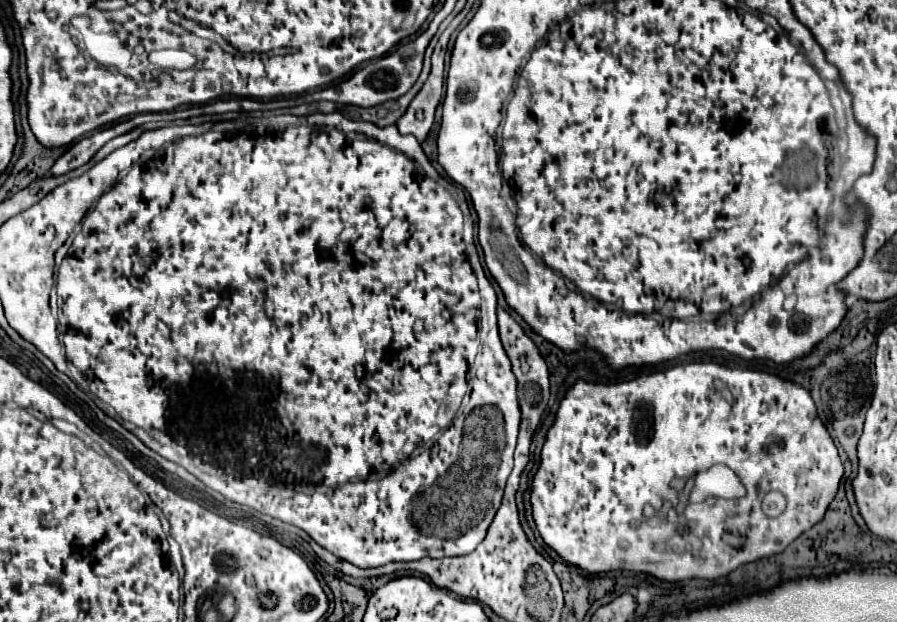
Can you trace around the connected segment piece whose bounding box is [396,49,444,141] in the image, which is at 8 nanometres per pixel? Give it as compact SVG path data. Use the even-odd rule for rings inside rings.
M438 49L431 57L431 71L428 81L420 89L420 93L412 99L408 111L400 117L398 131L402 135L414 135L418 141L424 141L432 123L434 111L440 103L444 85L444 53Z

